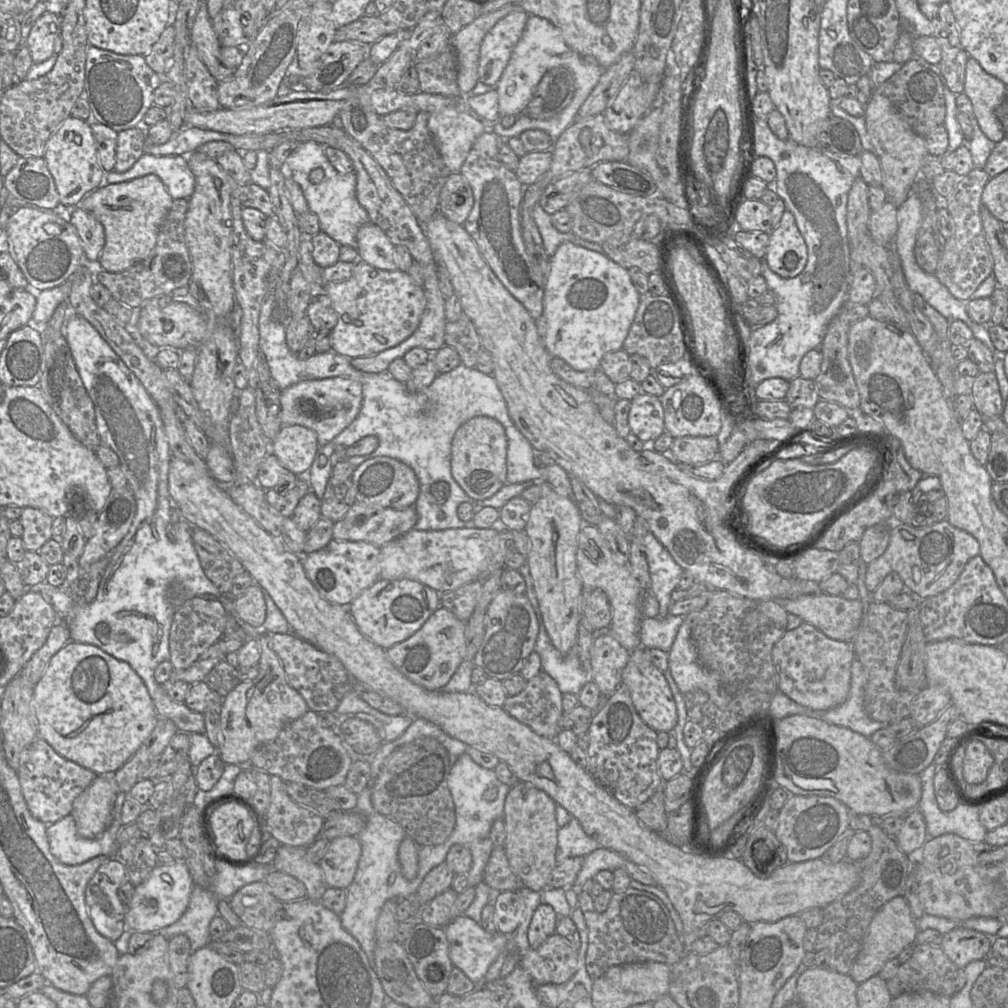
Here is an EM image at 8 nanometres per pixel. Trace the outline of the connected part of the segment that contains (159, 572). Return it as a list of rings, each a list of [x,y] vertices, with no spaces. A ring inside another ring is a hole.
[[[77,314],[69,316],[63,330],[63,336],[68,343],[85,389],[93,402],[97,432],[101,444],[110,447],[117,454],[120,467],[128,480],[128,486],[134,493],[136,514],[126,536],[116,549],[107,556],[109,563],[103,572],[96,598],[92,603],[86,604],[83,599],[76,599],[68,585],[66,587],[54,587],[44,581],[28,587],[28,589],[41,593],[49,600],[58,620],[67,623],[70,641],[94,645],[117,660],[128,663],[147,687],[158,718],[166,718],[172,721],[178,731],[205,734],[206,727],[203,714],[190,710],[184,703],[173,701],[168,696],[166,689],[158,684],[154,678],[156,667],[170,659],[169,636],[176,611],[170,596],[171,587],[174,584],[181,587],[179,597],[182,597],[183,601],[193,597],[218,600],[224,606],[227,614],[236,619],[248,638],[258,638],[261,633],[267,631],[263,631],[262,627],[255,628],[243,621],[234,608],[235,598],[221,594],[219,589],[206,577],[192,542],[192,525],[185,519],[180,519],[172,525],[171,532],[167,530],[172,509],[168,476],[172,455],[159,409],[149,393],[99,332],[82,316]],[[121,633],[127,634],[128,640],[126,642],[119,641],[119,634]]]

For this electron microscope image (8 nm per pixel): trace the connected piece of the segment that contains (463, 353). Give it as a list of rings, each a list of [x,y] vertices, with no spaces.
[[[464,313],[458,321],[447,322],[445,344],[458,352],[465,366],[469,368],[476,366],[477,355],[482,346],[474,324]]]

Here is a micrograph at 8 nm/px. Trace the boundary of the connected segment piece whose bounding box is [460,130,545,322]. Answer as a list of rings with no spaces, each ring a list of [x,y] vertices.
[[[485,131],[475,141],[460,169],[474,196],[474,205],[463,227],[493,273],[536,322],[543,314],[544,275],[528,254],[522,237],[523,185],[499,159],[499,150],[504,143],[506,141],[493,131]]]

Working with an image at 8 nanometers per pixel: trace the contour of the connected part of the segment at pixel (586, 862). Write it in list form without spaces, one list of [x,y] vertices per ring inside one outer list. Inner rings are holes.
[[[599,848],[592,853],[583,857],[582,868],[572,887],[580,889],[582,885],[589,879],[594,879],[598,872],[609,870],[611,872],[621,868],[626,858],[618,852]]]

